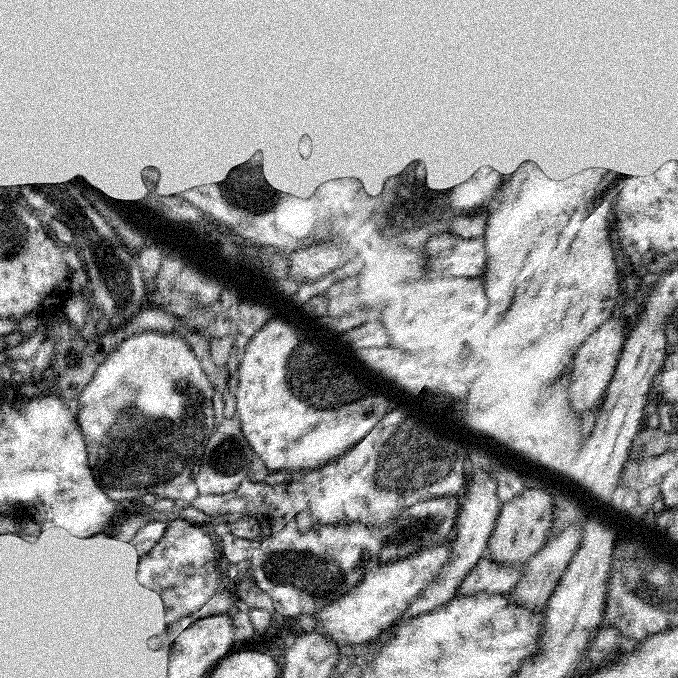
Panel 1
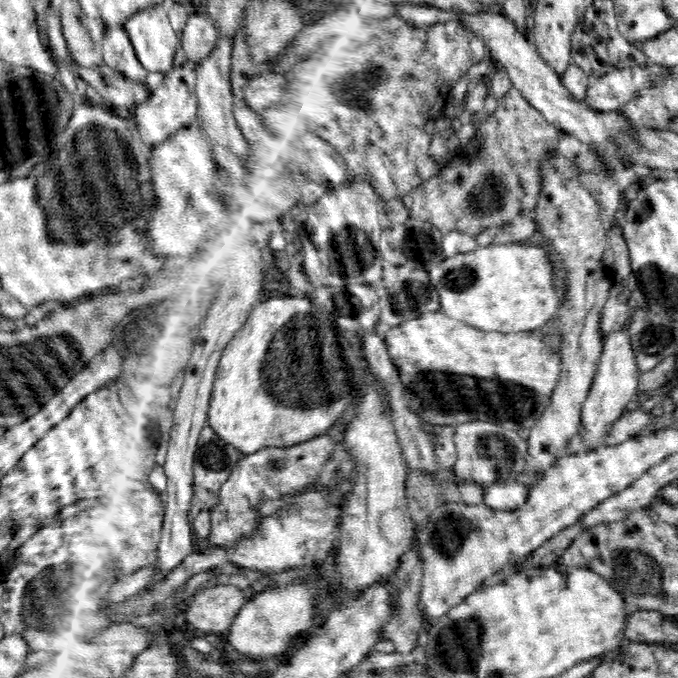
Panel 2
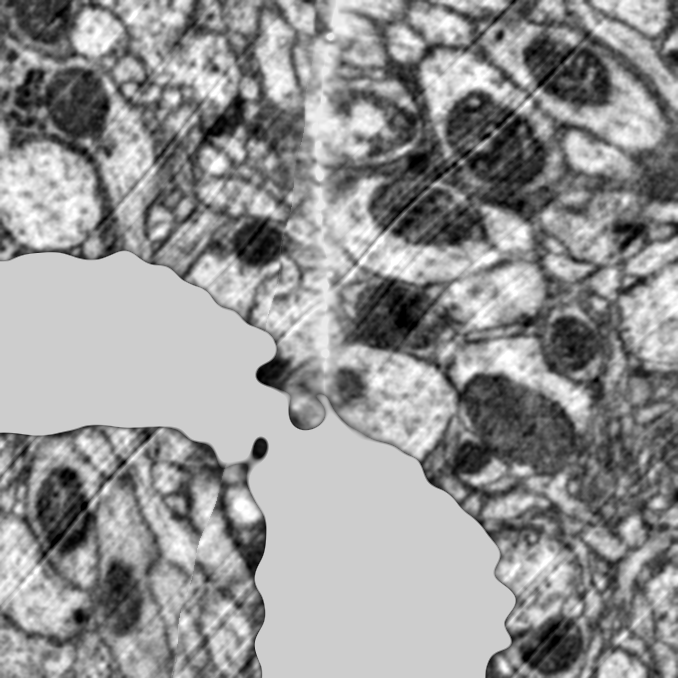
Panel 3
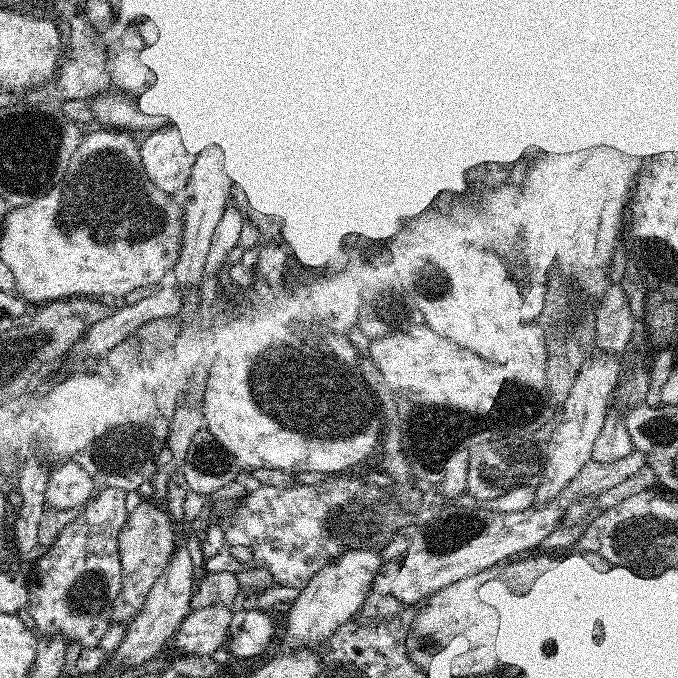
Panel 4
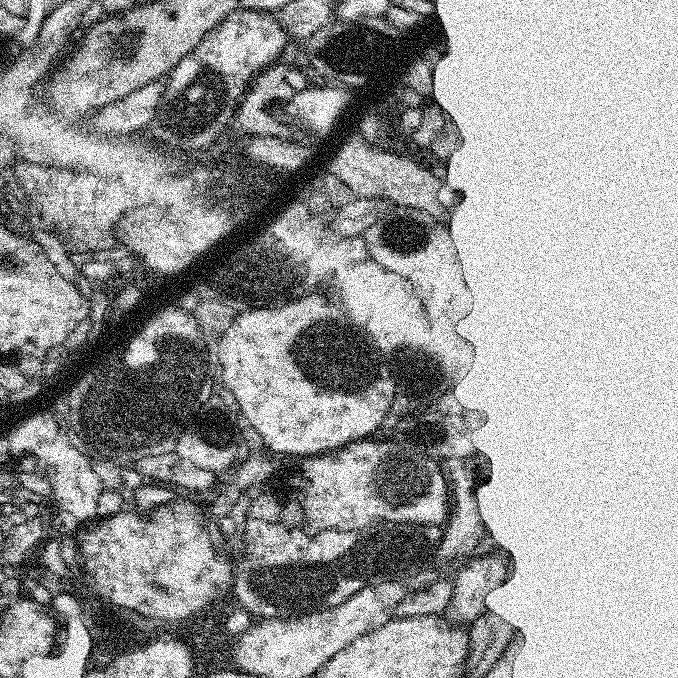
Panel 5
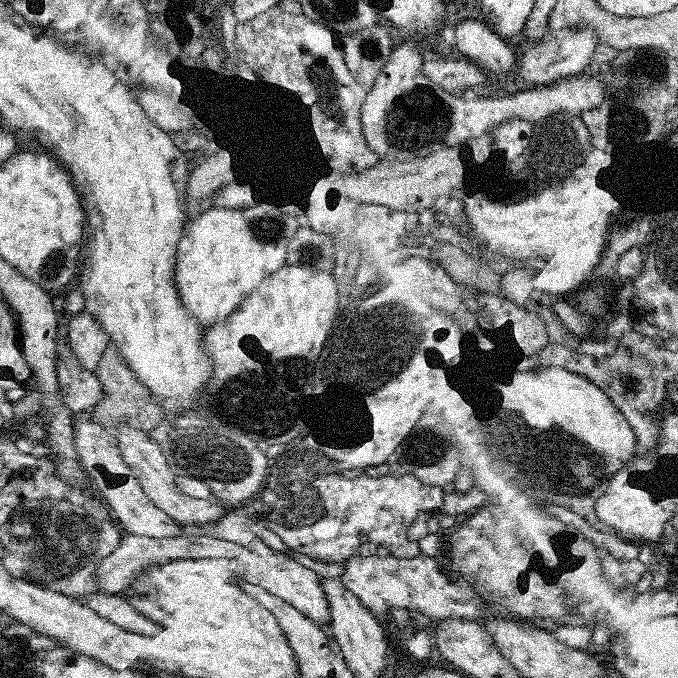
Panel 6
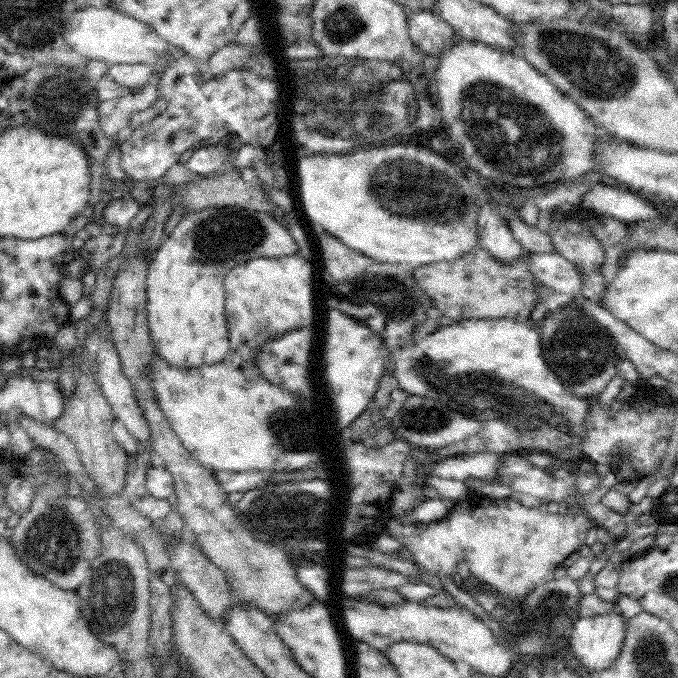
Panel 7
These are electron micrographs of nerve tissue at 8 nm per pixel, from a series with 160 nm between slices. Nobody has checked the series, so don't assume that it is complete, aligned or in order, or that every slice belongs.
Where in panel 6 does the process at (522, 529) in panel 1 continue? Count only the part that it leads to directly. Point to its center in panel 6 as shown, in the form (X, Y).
(198, 512)

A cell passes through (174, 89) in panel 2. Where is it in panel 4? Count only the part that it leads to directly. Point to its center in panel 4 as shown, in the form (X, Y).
(171, 158)

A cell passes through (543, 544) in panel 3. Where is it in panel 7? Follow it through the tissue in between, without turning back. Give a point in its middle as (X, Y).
(511, 549)

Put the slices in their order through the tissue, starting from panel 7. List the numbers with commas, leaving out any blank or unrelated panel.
7, 3, 5, 1, 6, 4, 2

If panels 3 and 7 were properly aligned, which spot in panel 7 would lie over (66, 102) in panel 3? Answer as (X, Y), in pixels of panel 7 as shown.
(47, 98)

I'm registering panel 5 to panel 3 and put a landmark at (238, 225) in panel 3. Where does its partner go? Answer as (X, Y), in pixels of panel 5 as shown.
(426, 215)

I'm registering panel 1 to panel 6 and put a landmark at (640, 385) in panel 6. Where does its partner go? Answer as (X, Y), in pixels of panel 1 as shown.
(61, 361)

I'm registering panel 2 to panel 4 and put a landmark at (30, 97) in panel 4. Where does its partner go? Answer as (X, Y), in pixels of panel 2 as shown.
(20, 55)

